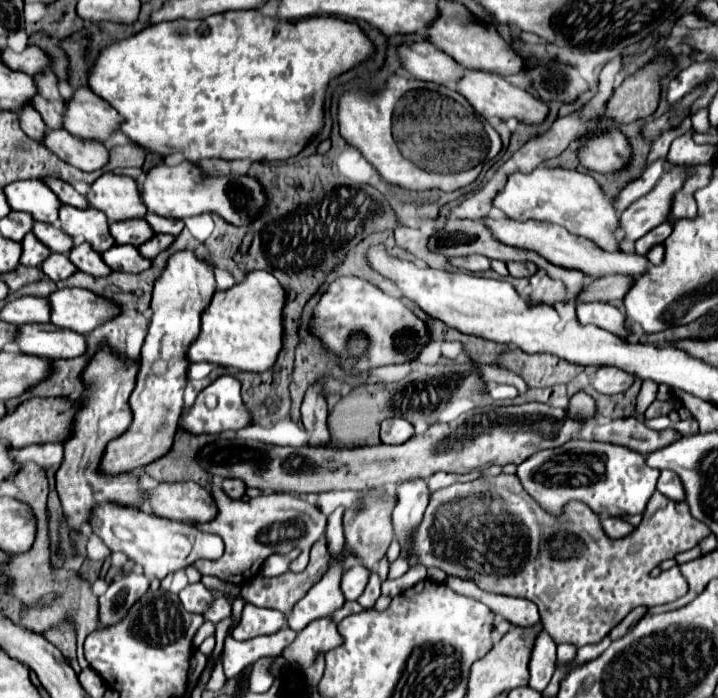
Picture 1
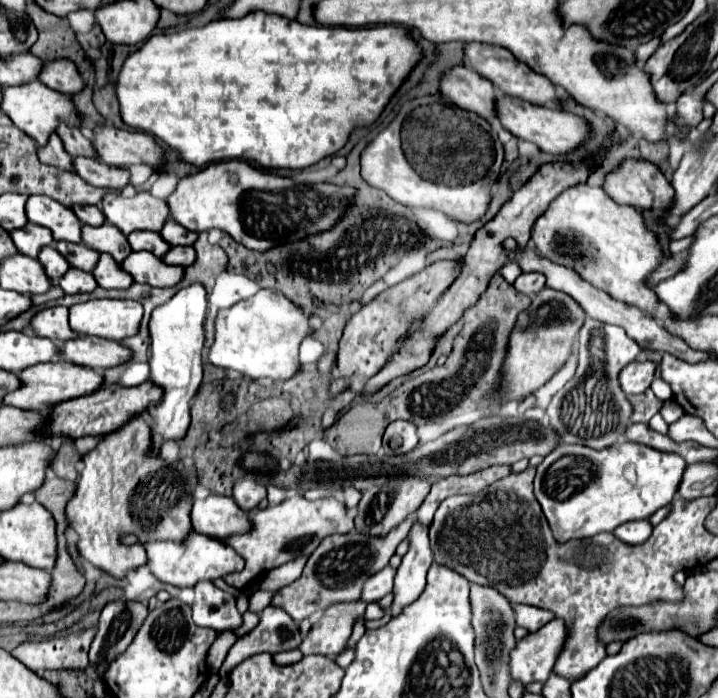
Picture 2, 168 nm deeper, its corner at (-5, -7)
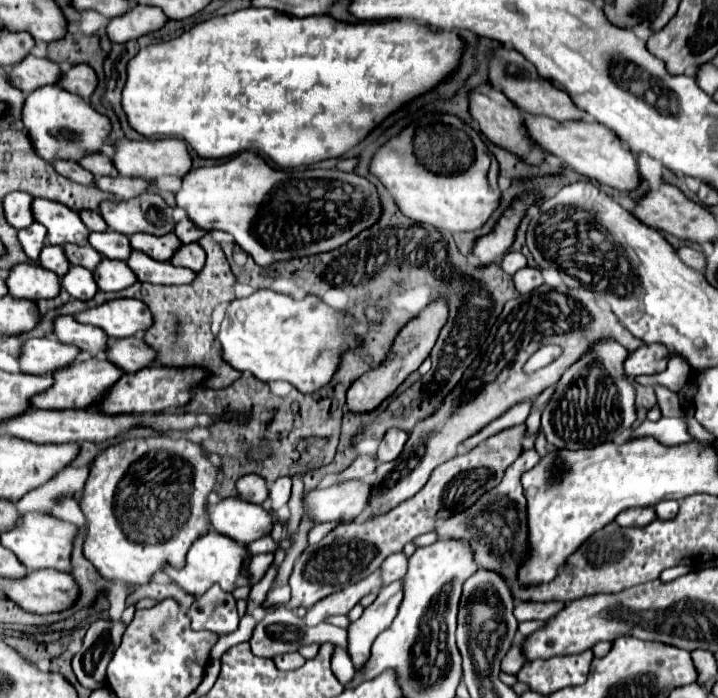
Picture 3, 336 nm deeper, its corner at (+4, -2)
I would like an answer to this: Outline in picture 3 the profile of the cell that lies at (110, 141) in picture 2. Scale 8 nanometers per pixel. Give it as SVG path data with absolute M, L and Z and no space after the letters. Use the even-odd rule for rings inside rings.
M159 138L159 140L119 140L115 144L115 168L119 170L121 176L131 176L131 178L145 178L145 180L155 180L159 176L177 176L183 178L191 170L191 156L187 152L187 146L179 138Z

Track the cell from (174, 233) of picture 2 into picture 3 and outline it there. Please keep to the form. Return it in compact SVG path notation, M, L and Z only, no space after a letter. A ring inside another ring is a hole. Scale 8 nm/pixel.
M185 218L185 220L177 222L177 226L175 226L175 234L177 234L177 238L181 238L183 244L191 244L191 242L201 240L201 238L205 236L205 230L197 228L189 218Z

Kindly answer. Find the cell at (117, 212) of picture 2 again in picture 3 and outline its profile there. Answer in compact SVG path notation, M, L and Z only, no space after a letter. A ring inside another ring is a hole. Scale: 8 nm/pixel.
M145 192L133 200L101 202L99 212L109 230L131 236L137 232L165 236L173 232L173 208L155 192Z

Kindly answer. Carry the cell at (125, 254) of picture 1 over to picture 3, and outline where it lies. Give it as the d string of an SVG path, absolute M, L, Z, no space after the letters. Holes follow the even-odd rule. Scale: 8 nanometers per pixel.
M139 250L131 252L127 264L137 274L139 282L149 282L149 284L181 286L181 284L191 284L193 278L197 276L193 270L177 268L171 262L157 262L147 254L141 254Z

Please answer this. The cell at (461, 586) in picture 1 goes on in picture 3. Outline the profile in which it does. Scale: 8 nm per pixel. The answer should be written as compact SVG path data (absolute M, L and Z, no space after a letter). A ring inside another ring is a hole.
M521 602L515 606L515 618L525 620L551 620L565 608L565 602Z

